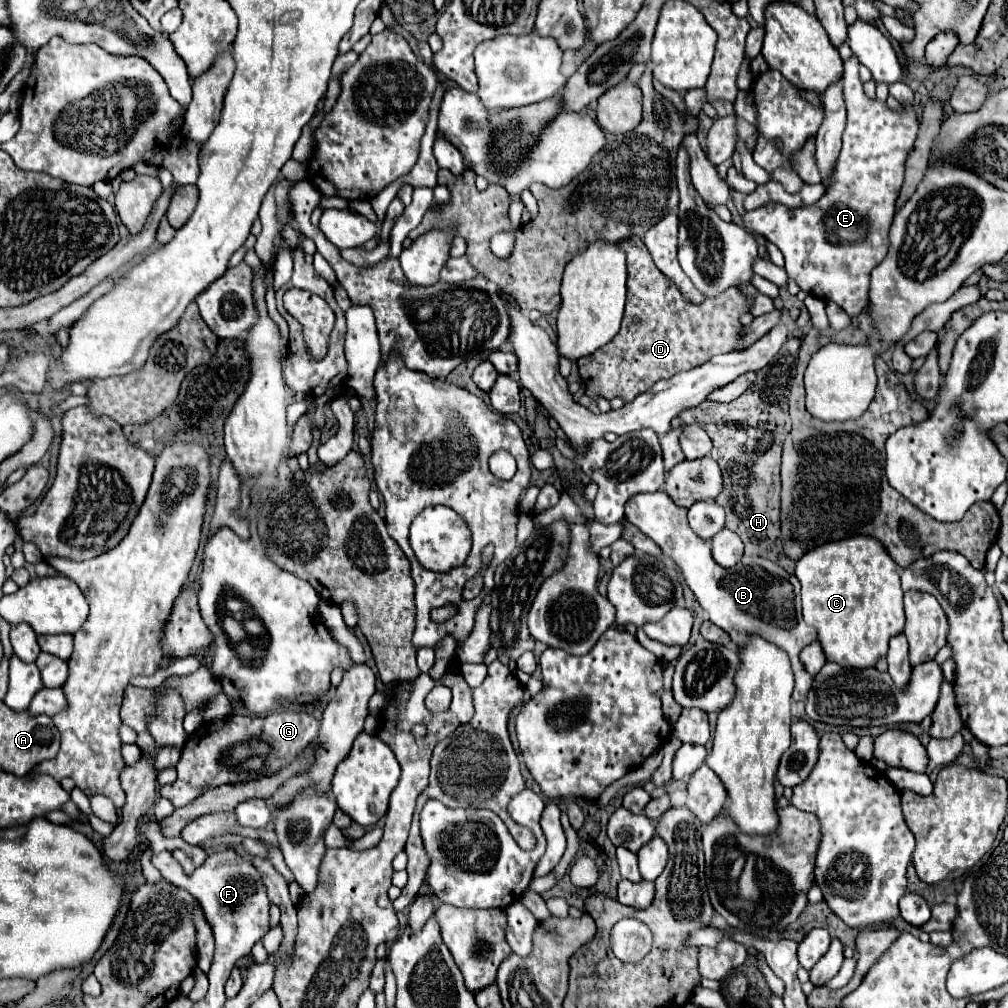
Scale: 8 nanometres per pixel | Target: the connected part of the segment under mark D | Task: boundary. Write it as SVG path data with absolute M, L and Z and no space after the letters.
M628 237L620 241L620 247L626 253L628 271L622 327L610 343L578 361L578 371L590 399L622 397L630 403L656 381L670 379L680 371L702 365L702 357L736 351L742 343L742 337L738 335L740 315L748 313L748 303L744 303L746 297L742 297L736 287L730 287L720 297L694 305L654 265L640 237Z

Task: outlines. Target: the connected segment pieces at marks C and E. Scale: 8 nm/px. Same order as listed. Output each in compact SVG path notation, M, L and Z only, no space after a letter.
M854 535L810 549L808 553L802 555L802 559L796 561L796 577L802 585L800 595L802 595L804 621L816 627L818 641L828 661L838 661L838 665L846 665L854 669L874 667L878 657L886 655L890 637L904 629L906 617L902 609L898 565L886 553L884 545L880 545L880 541L874 537Z
M856 57L844 63L844 101L848 109L848 123L842 135L842 149L832 171L832 181L820 201L798 209L788 209L782 203L768 203L742 215L744 227L750 233L762 235L782 251L786 273L800 285L802 291L822 301L838 303L850 317L856 317L868 305L870 271L888 253L888 229L892 225L896 199L904 183L904 163L918 133L918 117L914 105L902 105L902 111L892 111L886 103L866 97L858 79L858 67L860 63Z

